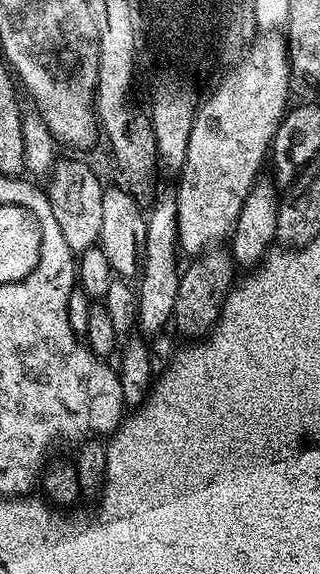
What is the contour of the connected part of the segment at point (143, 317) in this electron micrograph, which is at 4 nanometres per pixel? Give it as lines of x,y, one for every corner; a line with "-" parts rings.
156,203
150,209
146,217
147,233
141,241
141,271
138,273
137,295
138,315
137,328
140,333
159,332
166,324
172,323
175,314
175,299
177,298
177,286
181,275
179,247
179,231
177,230
177,218
175,217
174,203

